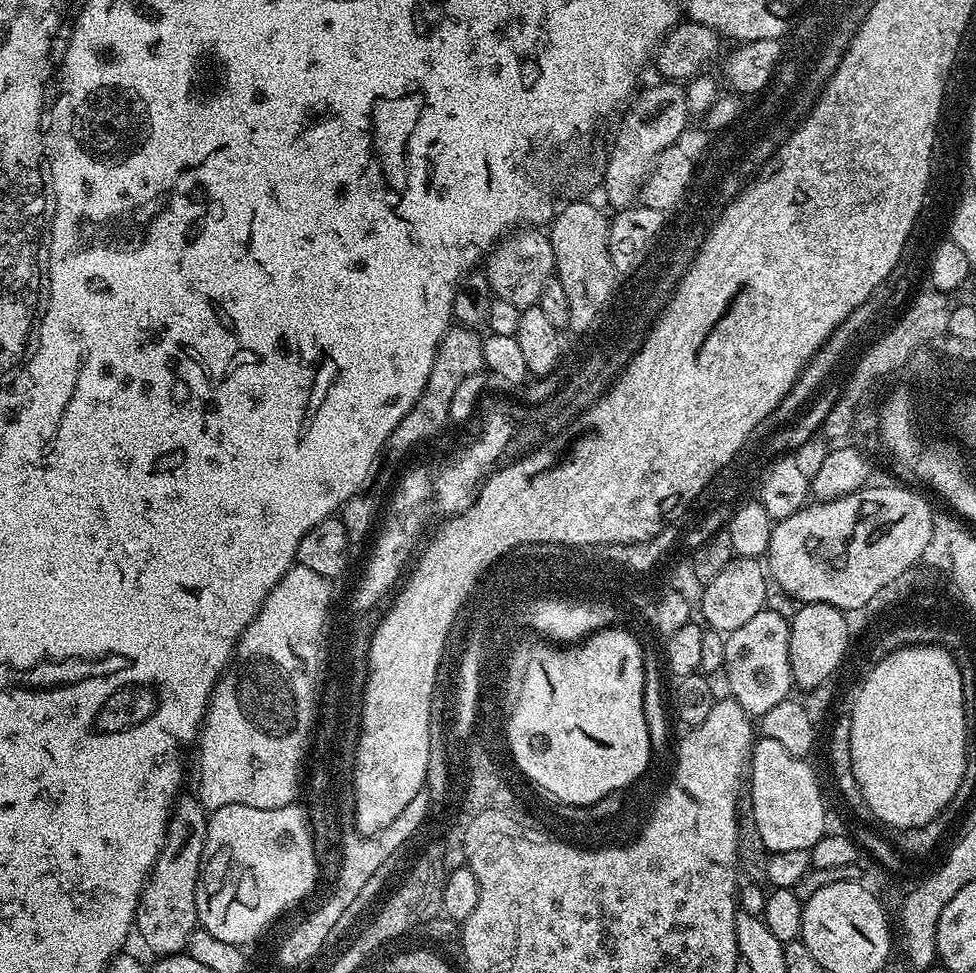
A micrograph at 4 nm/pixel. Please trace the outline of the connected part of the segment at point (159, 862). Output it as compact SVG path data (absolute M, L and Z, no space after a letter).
M181 795L175 801L168 818L168 831L164 838L164 846L159 856L152 863L152 871L144 881L144 889L140 892L140 900L136 904L135 931L140 931L140 940L153 952L153 957L174 956L185 951L188 937L197 929L196 919L196 880L200 876L200 859L204 849L204 839L208 829L208 816L203 804L195 795Z

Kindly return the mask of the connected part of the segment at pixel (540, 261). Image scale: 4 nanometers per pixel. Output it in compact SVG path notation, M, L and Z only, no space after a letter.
M512 230L497 243L496 247L488 253L482 272L487 276L491 295L497 300L514 302L514 306L521 310L539 305L540 295L544 283L553 279L556 271L556 259L552 249L552 241L540 230L520 232Z

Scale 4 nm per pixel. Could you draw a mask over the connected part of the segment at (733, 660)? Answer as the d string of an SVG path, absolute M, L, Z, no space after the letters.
M765 610L724 636L722 676L728 679L731 699L736 700L749 717L758 718L793 695L788 626L789 621L782 613Z

